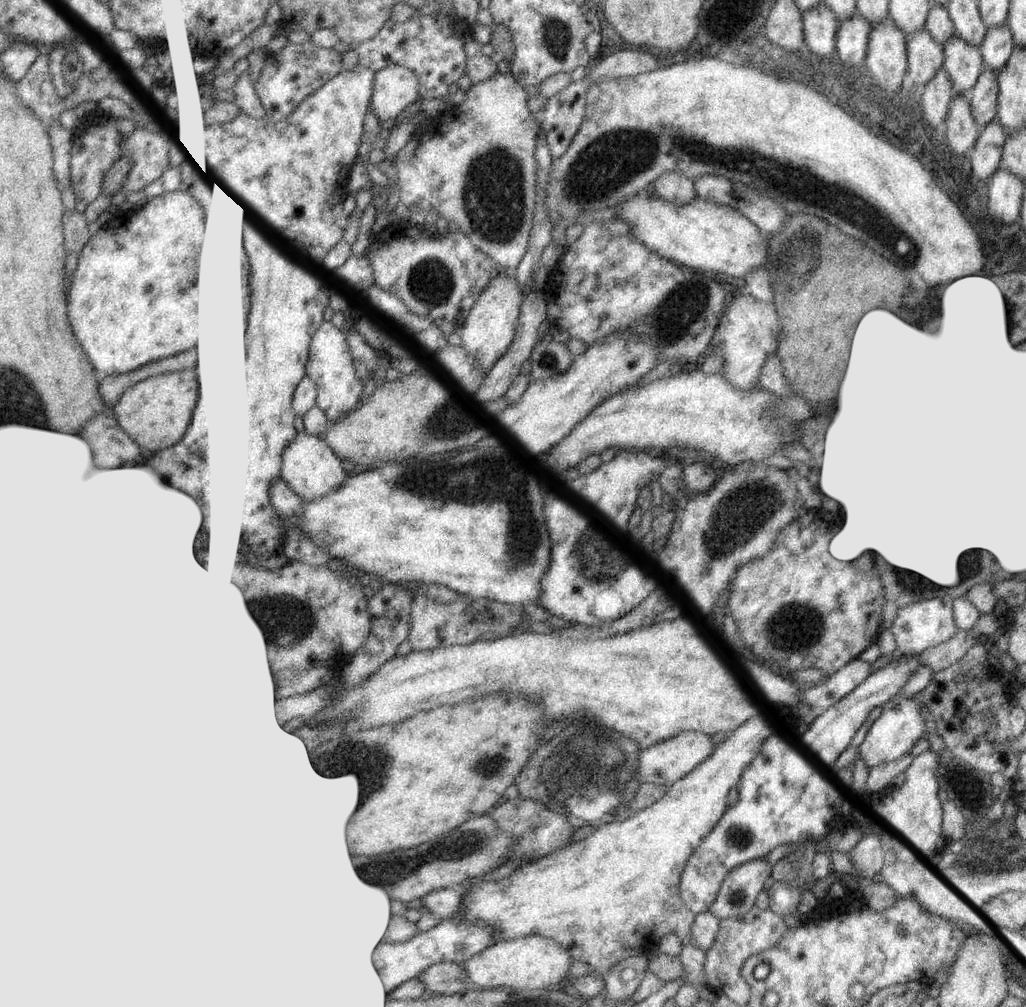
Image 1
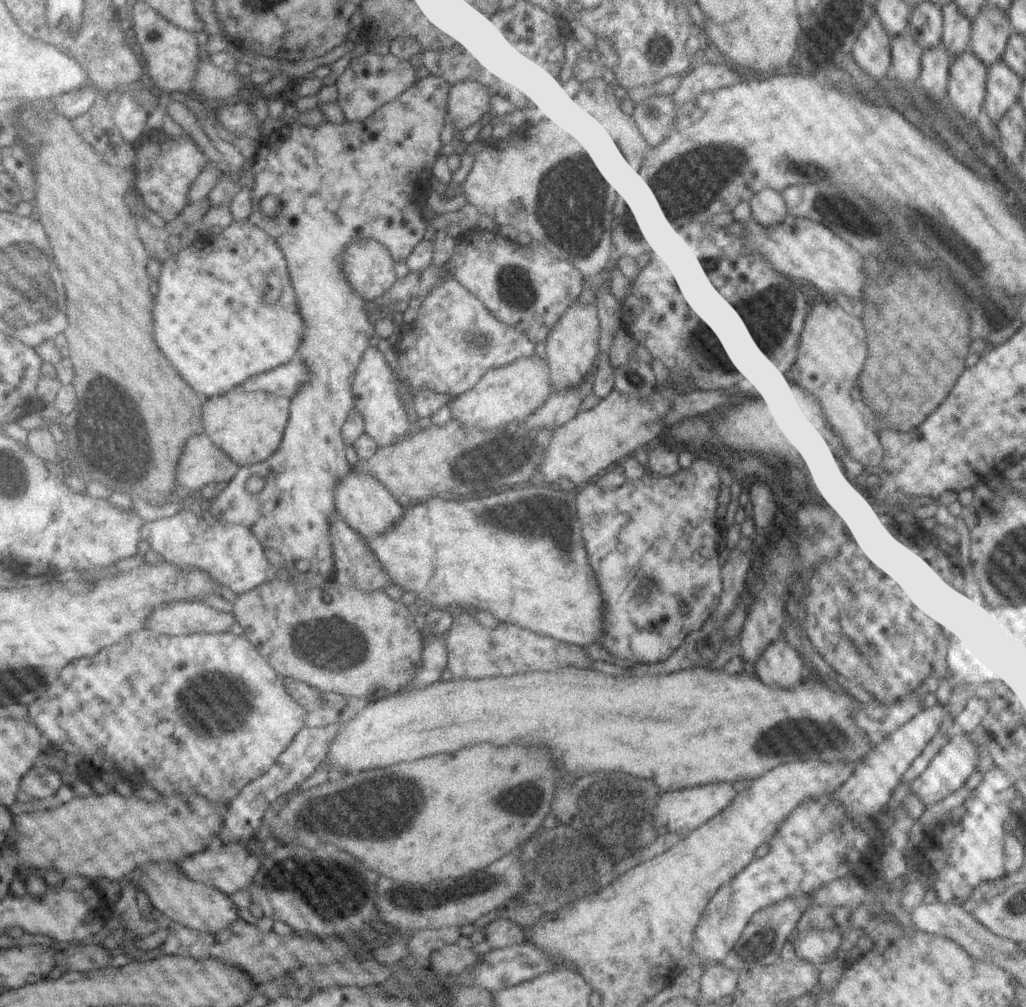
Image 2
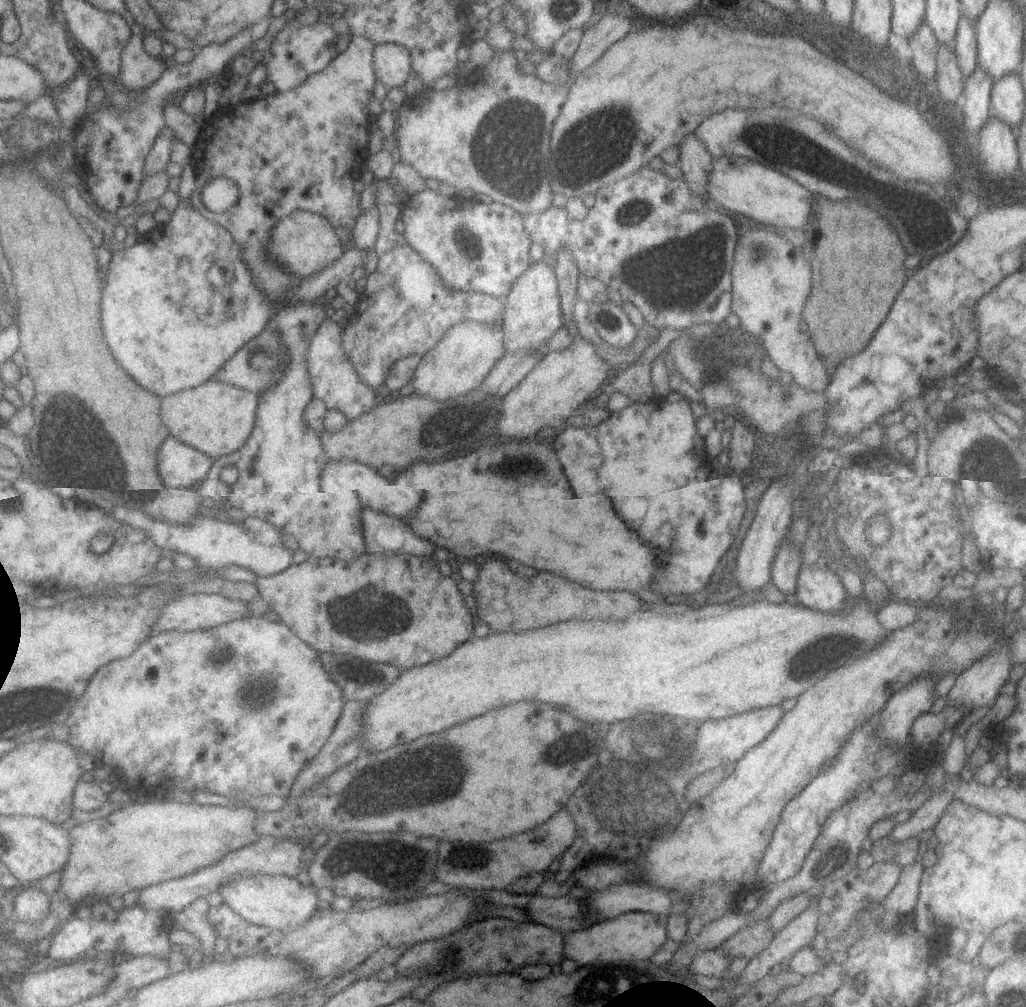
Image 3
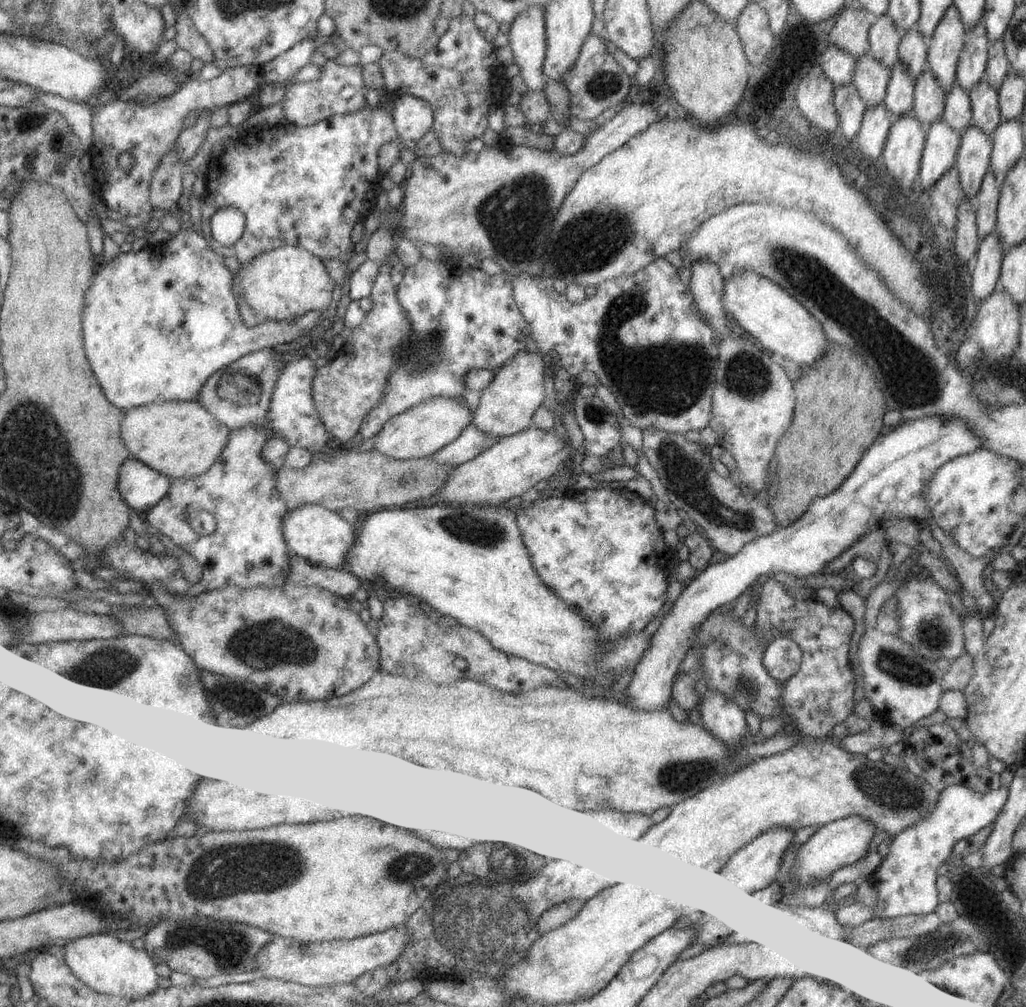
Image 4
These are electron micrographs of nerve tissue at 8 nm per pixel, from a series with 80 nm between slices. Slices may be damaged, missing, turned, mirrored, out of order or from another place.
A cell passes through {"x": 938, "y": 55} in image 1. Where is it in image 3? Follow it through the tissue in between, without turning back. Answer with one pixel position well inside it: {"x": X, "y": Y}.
{"x": 908, "y": 2}

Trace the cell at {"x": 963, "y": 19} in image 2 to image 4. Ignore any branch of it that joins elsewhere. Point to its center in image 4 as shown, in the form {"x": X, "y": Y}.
{"x": 899, "y": 91}

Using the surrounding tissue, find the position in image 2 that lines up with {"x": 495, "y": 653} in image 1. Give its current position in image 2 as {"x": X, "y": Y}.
{"x": 536, "y": 685}

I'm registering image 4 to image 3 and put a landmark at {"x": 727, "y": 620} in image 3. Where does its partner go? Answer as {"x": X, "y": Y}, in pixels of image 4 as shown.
{"x": 620, "y": 711}

